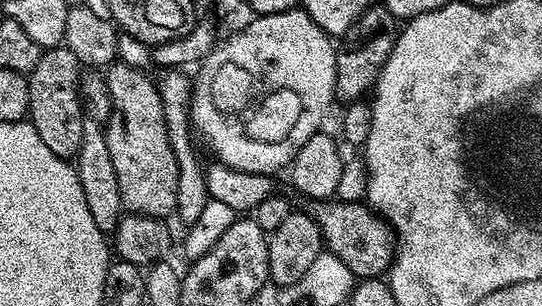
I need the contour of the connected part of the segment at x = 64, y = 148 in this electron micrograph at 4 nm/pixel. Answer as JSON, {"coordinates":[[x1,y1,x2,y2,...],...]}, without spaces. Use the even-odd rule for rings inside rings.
{"coordinates":[[66,47,43,50,38,63,27,74,30,87,30,107,27,120,42,138,42,143,65,159,75,158,84,134,85,106,82,104,82,66,80,60]]}

